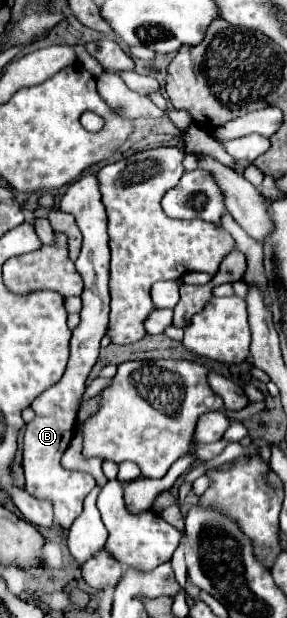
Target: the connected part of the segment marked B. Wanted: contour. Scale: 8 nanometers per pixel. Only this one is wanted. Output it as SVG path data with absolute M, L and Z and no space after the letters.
M86 172L78 182L74 182L64 198L60 200L60 210L70 212L76 218L76 224L84 236L80 256L76 260L76 270L80 272L84 280L84 292L82 292L82 312L80 312L80 326L72 332L70 340L70 360L68 368L58 384L42 392L34 402L32 408L36 412L36 418L26 424L24 432L24 472L26 472L26 492L40 500L50 500L54 506L54 522L58 522L62 528L70 528L72 522L82 514L84 498L90 494L90 490L96 486L96 480L92 474L66 470L60 464L62 454L68 448L68 442L74 436L74 422L80 408L80 400L86 392L86 378L92 370L92 366L98 360L100 352L100 340L106 332L108 314L110 314L110 292L108 292L108 278L110 278L110 248L108 248L108 222L104 204L100 200L98 180L94 172Z

